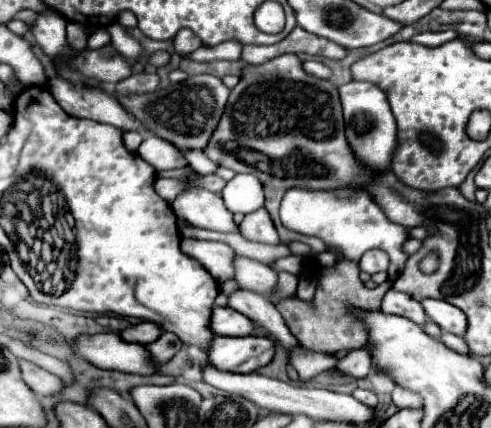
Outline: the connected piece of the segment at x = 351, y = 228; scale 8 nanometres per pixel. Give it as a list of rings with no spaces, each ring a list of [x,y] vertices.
[[[347,186],[337,190],[303,190],[303,188],[291,188],[285,192],[281,200],[281,224],[287,230],[305,234],[305,236],[317,236],[325,244],[337,246],[343,252],[343,258],[359,260],[363,252],[371,248],[381,248],[389,254],[391,266],[389,266],[389,278],[395,280],[395,276],[403,270],[407,254],[401,250],[403,242],[407,240],[407,228],[391,222],[381,206],[371,198],[371,192],[367,192],[361,186]]]

